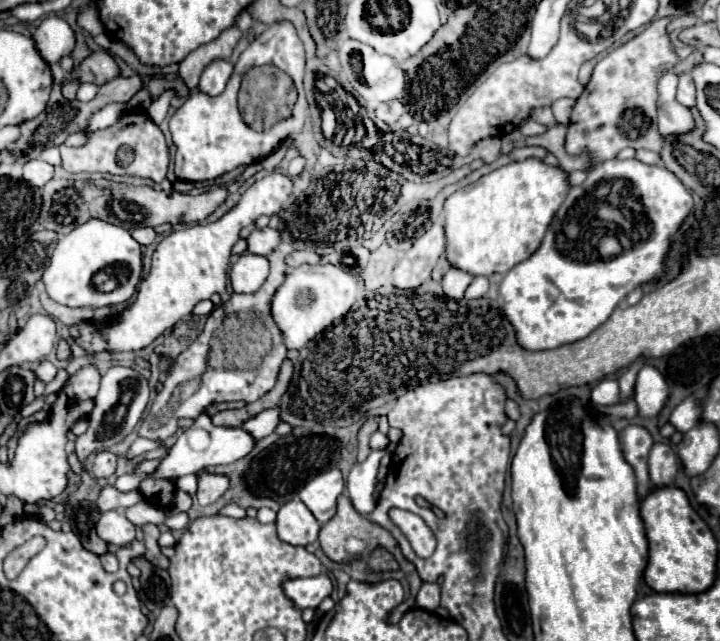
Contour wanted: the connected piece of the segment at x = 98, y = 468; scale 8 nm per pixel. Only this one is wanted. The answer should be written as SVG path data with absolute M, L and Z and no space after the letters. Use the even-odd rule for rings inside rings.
M100 451L94 457L92 463L92 475L94 477L110 477L116 471L116 455L110 451Z

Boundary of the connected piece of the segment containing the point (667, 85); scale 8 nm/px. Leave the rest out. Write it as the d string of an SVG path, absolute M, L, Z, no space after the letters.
M672 71L664 73L658 83L658 131L662 137L688 135L696 127L692 111L676 101L676 87L678 75Z

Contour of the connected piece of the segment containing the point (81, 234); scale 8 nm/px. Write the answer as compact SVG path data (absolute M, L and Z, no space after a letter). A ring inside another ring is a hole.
M90 219L84 225L76 227L72 233L58 239L50 265L46 267L42 281L46 285L48 295L68 307L106 307L118 305L132 297L142 275L142 251L140 245L132 239L132 235L118 225L106 223L102 219ZM114 267L118 287L110 293L102 293L94 287L92 279L98 271Z

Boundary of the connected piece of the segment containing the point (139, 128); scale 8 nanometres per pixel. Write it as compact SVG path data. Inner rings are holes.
M128 111L114 125L104 131L90 135L90 141L84 147L66 147L60 145L62 167L70 173L82 171L102 171L112 175L138 175L148 177L160 183L168 171L168 145L166 137L158 125L150 121L144 111Z

